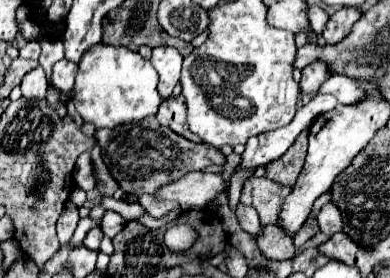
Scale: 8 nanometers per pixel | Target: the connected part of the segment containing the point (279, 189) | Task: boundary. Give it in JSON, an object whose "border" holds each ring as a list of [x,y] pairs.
{"border":[[[249,177],[243,187],[243,193],[241,193],[241,203],[257,209],[261,225],[277,223],[281,203],[289,193],[291,193],[289,185],[273,183],[267,177],[261,177],[261,179]]]}

